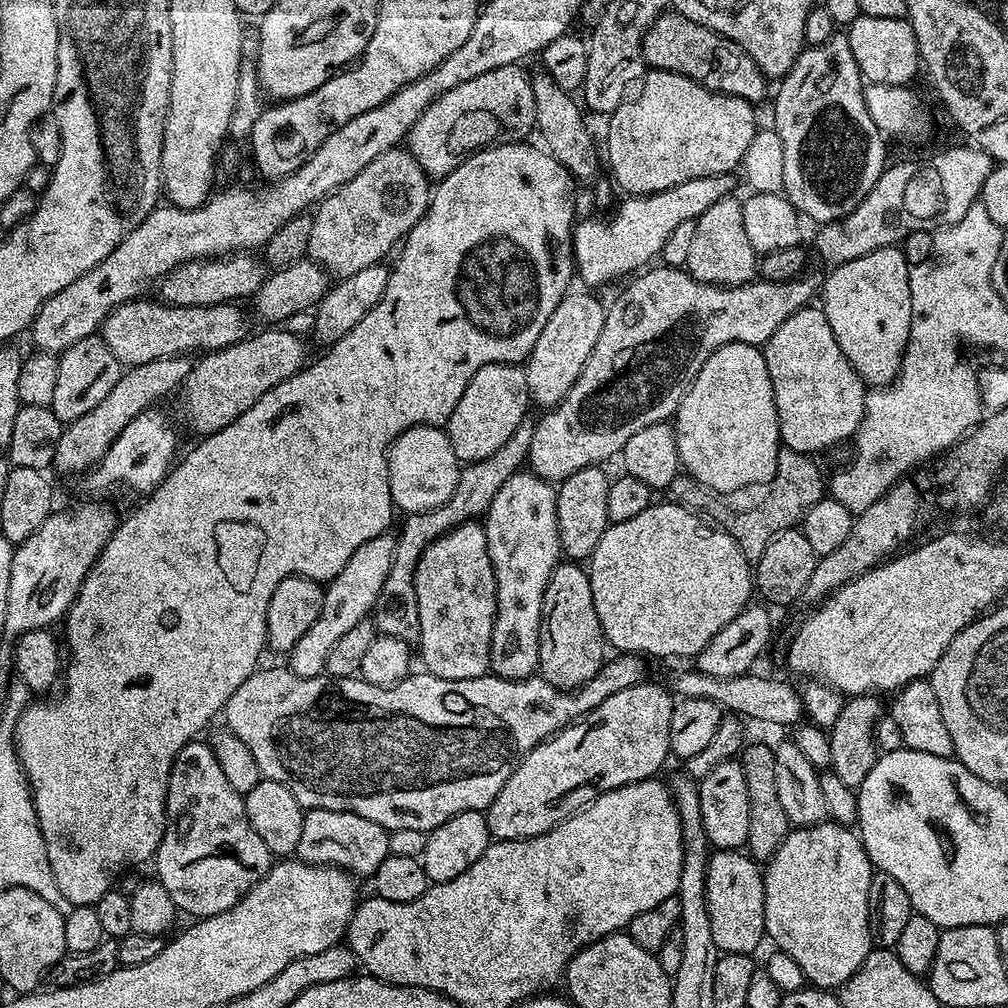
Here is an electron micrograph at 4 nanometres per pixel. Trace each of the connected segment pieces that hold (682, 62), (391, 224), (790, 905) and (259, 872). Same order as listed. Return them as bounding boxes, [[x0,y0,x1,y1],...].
[[644,10,769,102],[308,146,433,278],[762,822,874,990],[154,738,274,918]]

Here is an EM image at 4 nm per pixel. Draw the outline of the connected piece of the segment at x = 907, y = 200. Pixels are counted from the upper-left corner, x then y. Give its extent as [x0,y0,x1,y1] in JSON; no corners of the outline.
[816,146,994,266]

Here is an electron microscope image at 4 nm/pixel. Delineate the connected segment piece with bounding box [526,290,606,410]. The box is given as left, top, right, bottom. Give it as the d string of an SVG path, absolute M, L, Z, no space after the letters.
M569 291L567 296L558 302L554 314L550 314L550 322L546 322L546 330L538 334L538 342L534 342L534 350L528 356L526 367L528 369L528 390L533 401L541 404L541 409L548 410L560 403L562 398L574 386L578 374L582 374L582 366L586 366L586 358L594 350L594 342L598 342L598 334L602 334L604 329L605 305L600 305L600 300L596 296L591 296L588 292Z

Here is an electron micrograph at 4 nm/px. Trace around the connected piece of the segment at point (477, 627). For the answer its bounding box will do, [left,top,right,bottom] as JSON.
[416,522,496,680]

